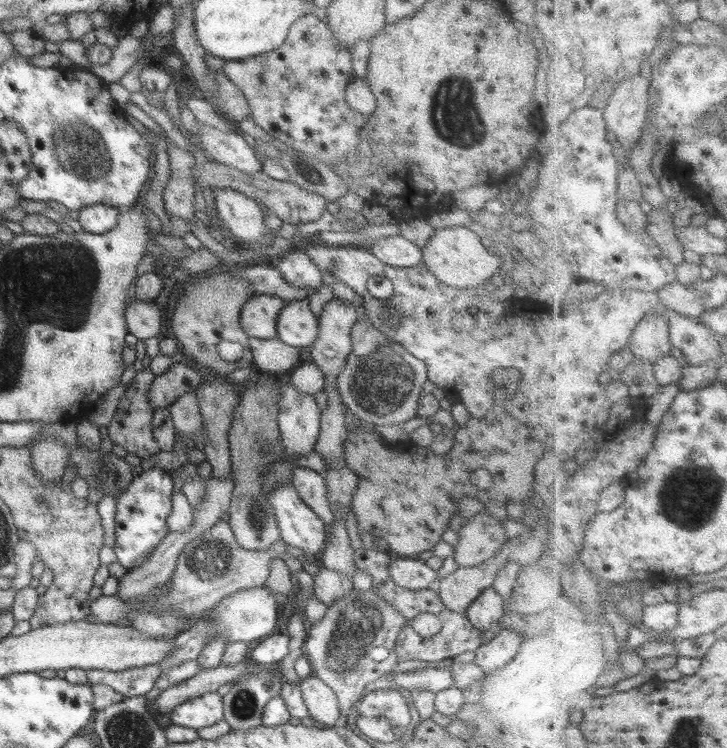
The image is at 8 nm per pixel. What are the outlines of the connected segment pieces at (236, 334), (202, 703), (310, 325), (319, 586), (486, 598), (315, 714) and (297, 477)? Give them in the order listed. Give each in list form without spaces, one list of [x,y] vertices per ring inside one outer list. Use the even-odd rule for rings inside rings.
[[[238,266],[232,270],[215,270],[207,275],[202,284],[194,284],[187,288],[179,296],[172,320],[170,320],[170,330],[176,336],[180,349],[186,355],[190,355],[196,364],[223,377],[236,368],[250,367],[253,362],[253,356],[248,346],[250,336],[246,334],[240,322],[242,307],[253,295],[253,288],[246,280],[242,282],[240,278],[236,278],[237,269]],[[222,340],[242,344],[244,356],[236,362],[226,362],[218,354],[217,349],[217,344],[220,344]]]
[[[210,692],[175,706],[171,710],[171,722],[198,730],[220,722],[223,714],[223,697],[217,692]]]
[[[307,299],[287,301],[284,308],[280,311],[277,320],[277,338],[282,342],[293,347],[311,346],[317,339],[317,332],[319,331],[319,320],[308,307],[309,301]]]
[[[320,566],[319,573],[313,577],[314,594],[328,607],[353,589],[350,575],[330,570],[324,566]]]
[[[488,587],[481,591],[464,614],[474,628],[484,632],[498,628],[507,612],[505,598],[494,588]]]
[[[314,674],[308,675],[299,684],[309,716],[328,727],[333,727],[342,718],[336,693]]]
[[[303,462],[294,464],[291,484],[302,502],[312,508],[324,524],[333,522],[334,514],[330,512],[328,500],[326,500],[326,486],[322,474],[309,469]]]

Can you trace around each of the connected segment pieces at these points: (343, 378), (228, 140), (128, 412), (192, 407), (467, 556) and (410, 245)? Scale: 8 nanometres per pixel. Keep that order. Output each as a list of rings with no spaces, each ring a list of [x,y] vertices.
[[[357,317],[352,334],[353,349],[347,364],[337,377],[337,391],[343,404],[367,424],[403,425],[417,416],[418,399],[427,379],[427,366],[423,360],[410,354],[401,344],[396,344],[384,331]]]
[[[199,123],[200,129],[196,136],[206,148],[207,154],[226,166],[236,168],[240,172],[254,174],[263,170],[263,165],[254,150],[248,146],[244,138],[235,133],[222,133],[214,127]]]
[[[148,367],[138,371],[132,381],[127,384],[126,394],[119,402],[114,418],[106,425],[106,430],[108,430],[113,444],[122,446],[130,454],[135,454],[142,459],[148,459],[160,453],[158,441],[152,435],[152,416],[154,411],[148,400],[148,391],[154,377],[155,374],[152,374]]]
[[[194,391],[183,394],[168,408],[175,430],[188,438],[196,438],[195,434],[201,430],[203,422]]]
[[[489,512],[472,516],[457,533],[459,540],[453,548],[459,567],[474,567],[496,557],[508,540],[502,523]]]
[[[403,236],[380,237],[367,247],[384,264],[395,267],[413,267],[423,262],[421,247]]]

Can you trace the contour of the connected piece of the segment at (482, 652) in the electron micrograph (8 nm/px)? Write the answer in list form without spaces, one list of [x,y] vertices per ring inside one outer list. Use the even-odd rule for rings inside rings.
[[[498,629],[498,634],[489,642],[482,643],[476,650],[474,664],[478,664],[485,674],[506,666],[519,651],[523,636],[516,631]]]

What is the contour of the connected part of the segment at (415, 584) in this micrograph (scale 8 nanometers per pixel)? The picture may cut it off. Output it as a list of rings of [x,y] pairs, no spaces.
[[[393,556],[388,564],[390,578],[406,590],[429,589],[438,576],[437,570],[428,567],[426,562],[410,560],[410,558]]]

